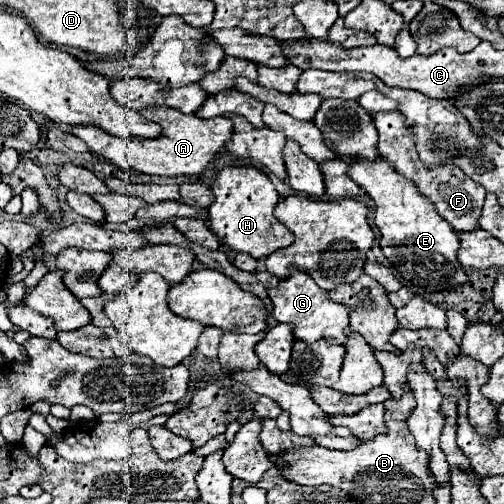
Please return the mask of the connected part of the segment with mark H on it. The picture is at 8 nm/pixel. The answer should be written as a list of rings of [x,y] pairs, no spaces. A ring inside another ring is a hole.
[[[224,167],[216,177],[212,191],[216,199],[208,207],[210,231],[224,247],[262,259],[294,241],[294,235],[274,217],[274,207],[280,197],[268,175],[262,171],[254,167]]]

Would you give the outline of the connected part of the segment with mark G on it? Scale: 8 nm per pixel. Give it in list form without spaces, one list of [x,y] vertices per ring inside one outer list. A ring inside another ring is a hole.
[[[294,271],[290,279],[280,281],[274,289],[268,289],[268,297],[272,301],[272,317],[278,323],[288,323],[294,327],[294,337],[304,343],[316,343],[326,339],[328,343],[344,345],[346,343],[346,329],[348,329],[348,307],[334,303],[328,299],[328,293],[316,287],[312,277],[304,271]]]

